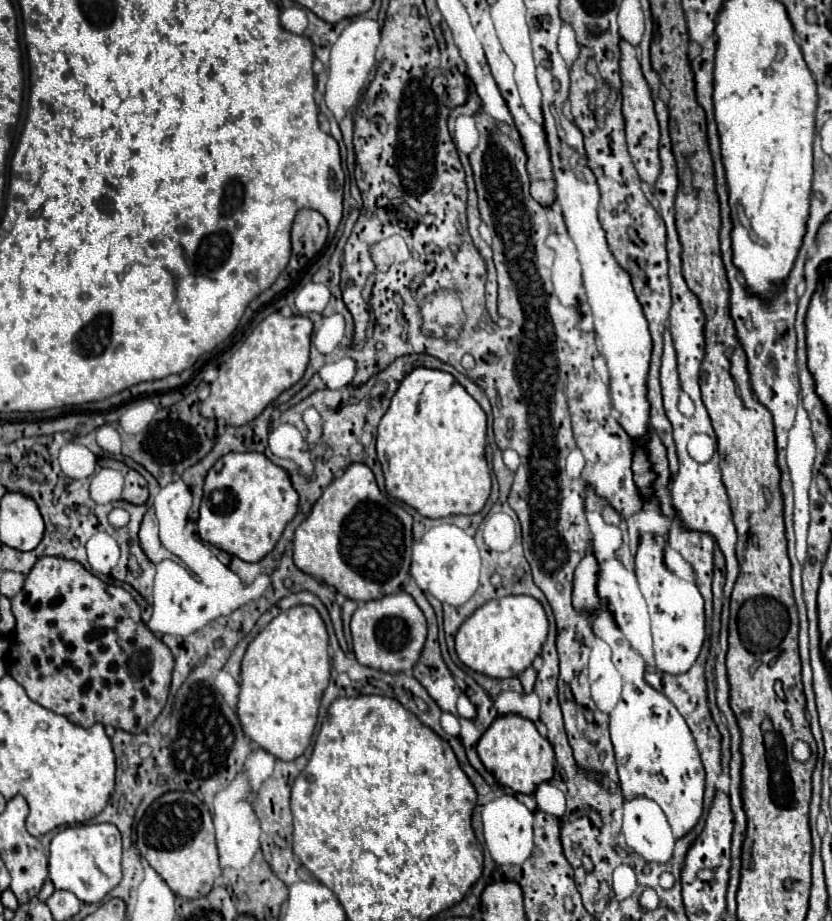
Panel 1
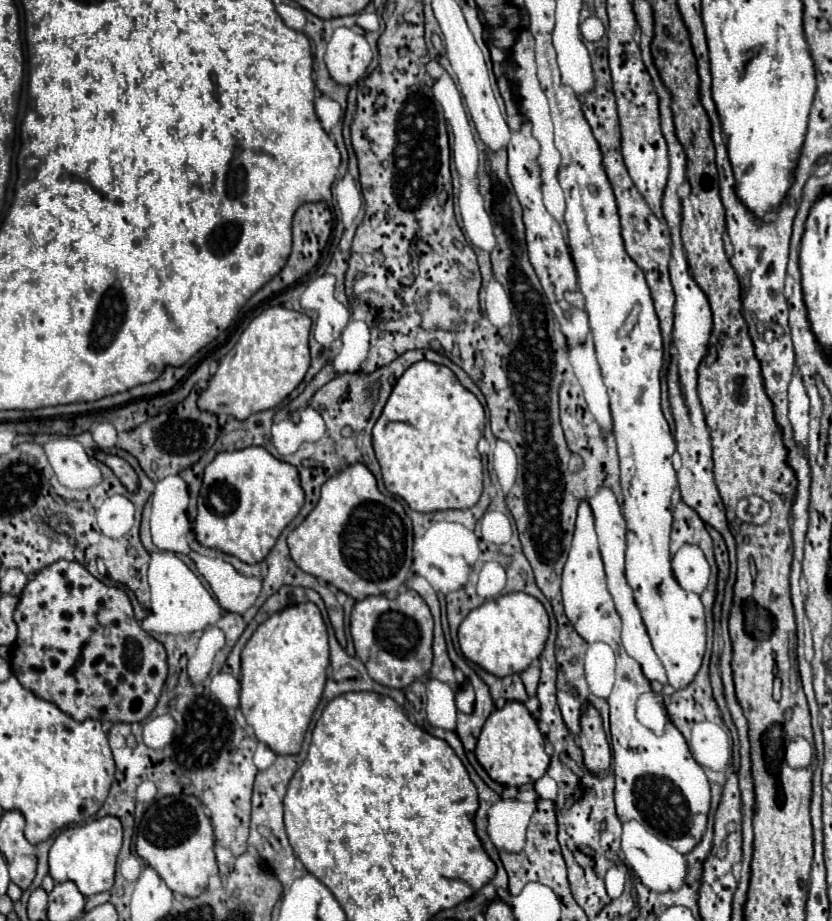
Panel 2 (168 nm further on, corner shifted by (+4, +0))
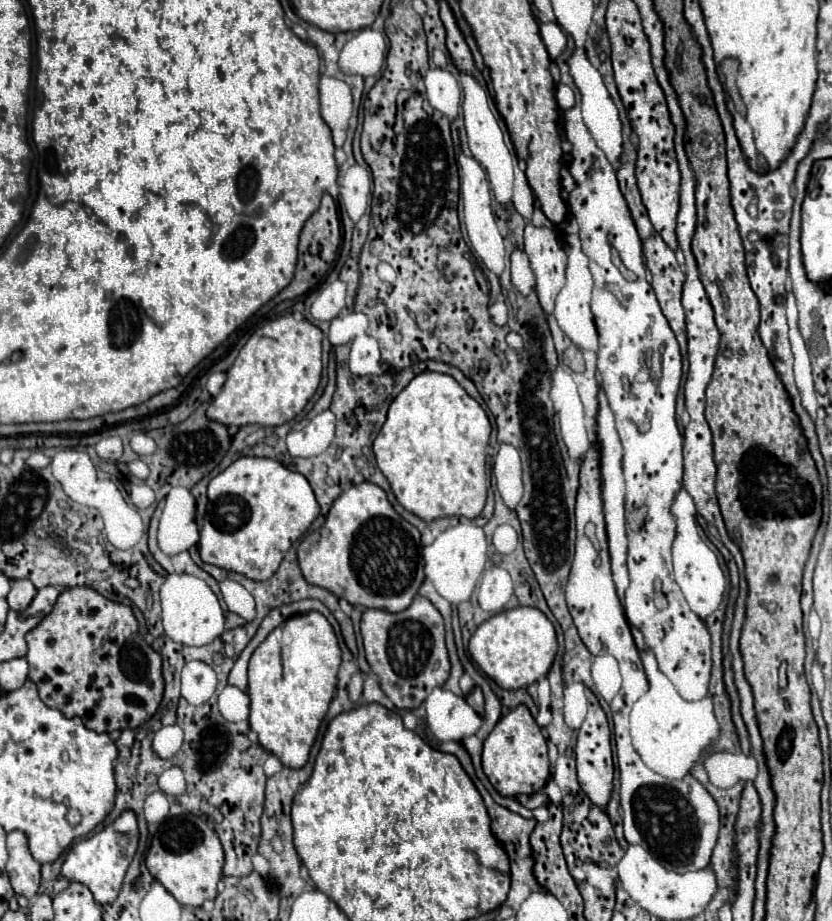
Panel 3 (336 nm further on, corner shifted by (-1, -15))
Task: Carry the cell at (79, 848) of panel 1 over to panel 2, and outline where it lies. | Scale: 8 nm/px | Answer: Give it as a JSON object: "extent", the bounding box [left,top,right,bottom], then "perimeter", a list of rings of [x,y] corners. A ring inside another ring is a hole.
{"extent":[50,816,122,896],"perimeter":[[[104,816],[92,820],[88,824],[78,824],[64,828],[50,848],[50,876],[56,884],[72,880],[80,894],[94,896],[106,892],[114,886],[114,870],[116,870],[116,856],[122,846],[122,826],[120,820],[114,816]]]}

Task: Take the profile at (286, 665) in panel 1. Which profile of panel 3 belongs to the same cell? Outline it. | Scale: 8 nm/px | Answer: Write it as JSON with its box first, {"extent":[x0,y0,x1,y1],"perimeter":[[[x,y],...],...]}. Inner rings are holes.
{"extent":[249,611,341,767],"perimeter":[[[309,611],[309,613],[301,613],[301,615],[293,615],[289,617],[287,621],[283,621],[279,627],[275,627],[267,639],[255,649],[251,661],[249,661],[249,699],[251,699],[251,715],[249,715],[249,725],[251,729],[257,733],[259,737],[259,743],[273,755],[279,757],[279,761],[285,765],[285,767],[303,767],[309,759],[309,751],[311,751],[311,745],[315,743],[315,737],[317,737],[317,731],[319,731],[319,725],[329,709],[329,699],[333,697],[335,693],[335,685],[337,685],[337,673],[339,673],[339,665],[341,665],[341,649],[339,649],[339,641],[337,641],[337,635],[331,627],[331,623],[325,619],[325,615],[321,615],[319,611]]]}

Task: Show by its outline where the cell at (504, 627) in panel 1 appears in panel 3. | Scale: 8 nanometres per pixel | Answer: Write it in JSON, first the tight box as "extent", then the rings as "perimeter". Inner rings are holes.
{"extent":[469,607,557,689],"perimeter":[[[537,607],[501,611],[481,623],[469,641],[473,661],[503,689],[521,689],[547,675],[557,653],[553,623]]]}

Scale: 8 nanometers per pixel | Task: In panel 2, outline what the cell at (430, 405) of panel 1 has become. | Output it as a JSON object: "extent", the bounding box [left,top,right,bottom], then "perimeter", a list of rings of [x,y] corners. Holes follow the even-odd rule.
{"extent":[372,360,484,512],"perimeter":[[[428,360],[412,364],[396,382],[376,426],[372,444],[382,468],[382,480],[390,494],[400,496],[416,512],[438,510],[464,510],[472,508],[482,494],[482,460],[478,454],[478,440],[484,428],[484,408],[478,398],[468,392],[446,366]]]}

